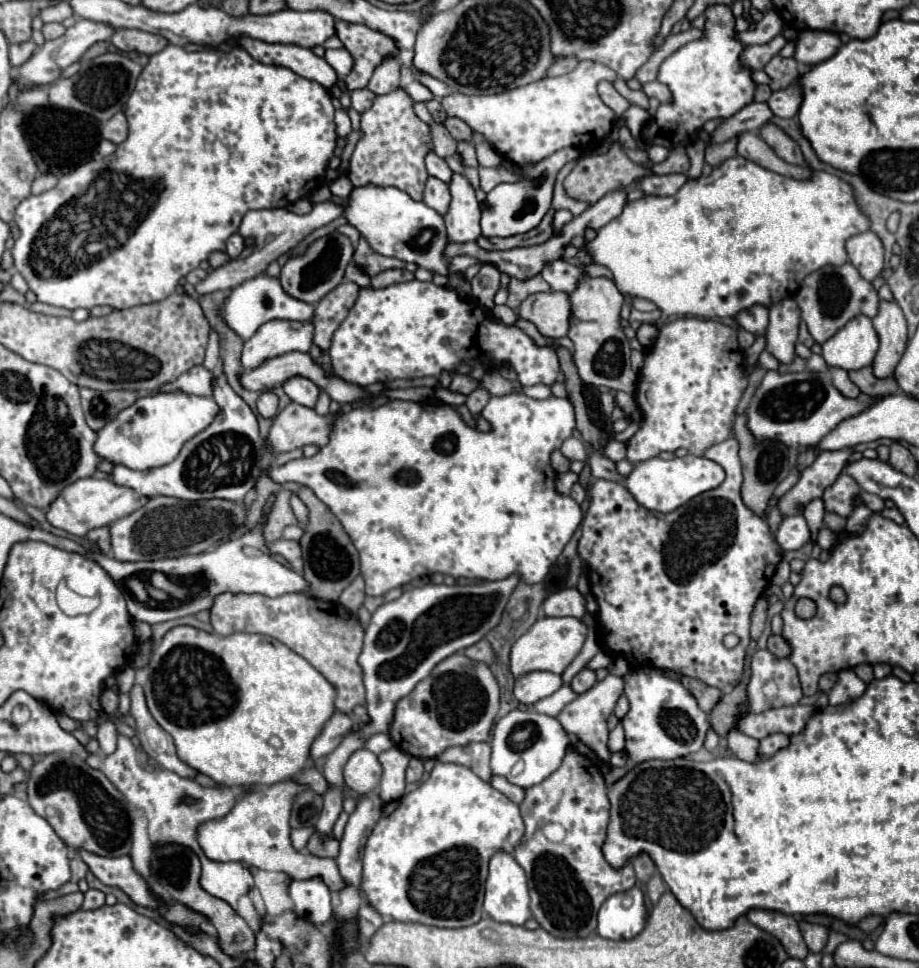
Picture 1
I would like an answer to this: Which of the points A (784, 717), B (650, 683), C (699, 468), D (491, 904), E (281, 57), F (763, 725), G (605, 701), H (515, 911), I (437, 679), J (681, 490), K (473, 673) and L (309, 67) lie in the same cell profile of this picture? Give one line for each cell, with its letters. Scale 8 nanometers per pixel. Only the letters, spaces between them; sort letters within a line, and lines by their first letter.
A F
B
C J
D H
E L
G
I K

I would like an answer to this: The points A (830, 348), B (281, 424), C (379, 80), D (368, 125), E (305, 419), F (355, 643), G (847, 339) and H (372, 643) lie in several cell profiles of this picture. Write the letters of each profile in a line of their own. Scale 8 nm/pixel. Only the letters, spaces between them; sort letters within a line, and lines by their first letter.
A G
B E
C
D
F
H

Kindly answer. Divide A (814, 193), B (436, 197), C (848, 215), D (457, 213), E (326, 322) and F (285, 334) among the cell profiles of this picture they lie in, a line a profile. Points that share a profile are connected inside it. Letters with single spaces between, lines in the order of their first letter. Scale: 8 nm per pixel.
A C
B
D
E
F

